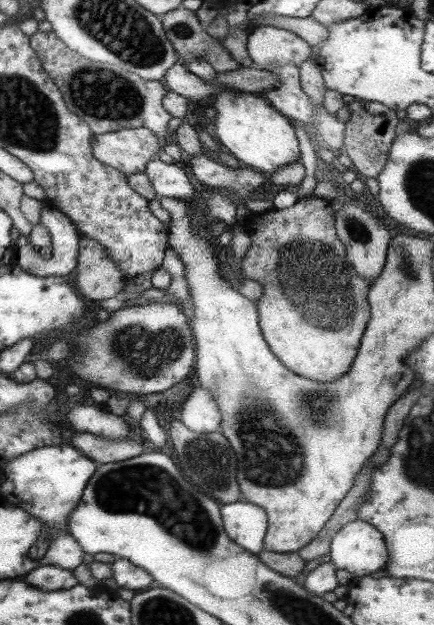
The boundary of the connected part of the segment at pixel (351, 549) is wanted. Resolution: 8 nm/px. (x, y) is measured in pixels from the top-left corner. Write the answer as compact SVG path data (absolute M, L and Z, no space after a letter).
M359 519L343 525L333 535L328 555L336 569L351 573L354 579L382 574L387 563L381 532Z

